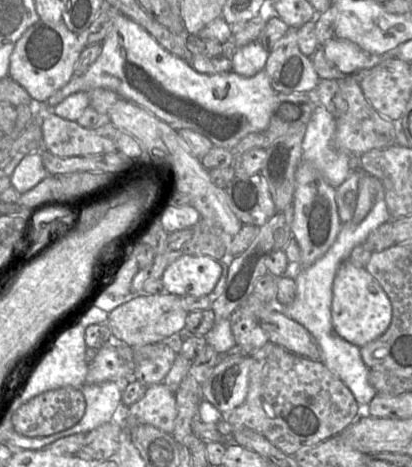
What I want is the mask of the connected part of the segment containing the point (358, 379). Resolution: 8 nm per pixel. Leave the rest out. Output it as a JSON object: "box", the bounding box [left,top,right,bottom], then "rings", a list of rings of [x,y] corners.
{"box":[276,185,392,408],"rings":[[[382,185],[381,187],[377,189],[375,203],[366,217],[358,224],[351,221],[342,224],[335,242],[328,251],[311,266],[300,270],[295,278],[294,300],[285,306],[276,304],[283,314],[300,323],[310,332],[320,348],[320,361],[347,385],[362,408],[368,407],[377,392],[369,382],[369,368],[362,359],[360,348],[339,336],[333,327],[332,290],[336,272],[341,263],[348,259],[351,251],[364,243],[371,231],[392,220],[385,202],[384,188]]]}

